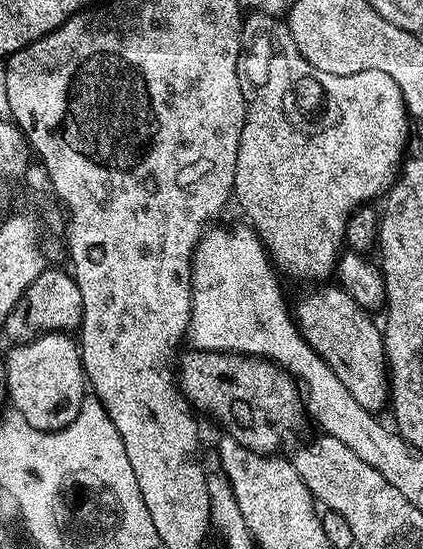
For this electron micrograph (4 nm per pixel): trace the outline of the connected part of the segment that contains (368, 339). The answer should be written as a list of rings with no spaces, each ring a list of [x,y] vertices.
[[[330,283],[308,290],[297,299],[296,303],[294,302],[292,312],[295,320],[305,340],[328,362],[336,377],[340,379],[340,383],[348,387],[352,399],[356,399],[356,403],[360,403],[360,407],[364,407],[369,413],[381,414],[381,409],[385,410],[390,400],[390,372],[386,370],[383,330],[378,321],[376,323],[370,318],[373,317],[371,310],[360,307],[360,303],[356,303],[356,299],[352,299],[352,295],[348,295],[346,289],[336,283],[326,284]]]

